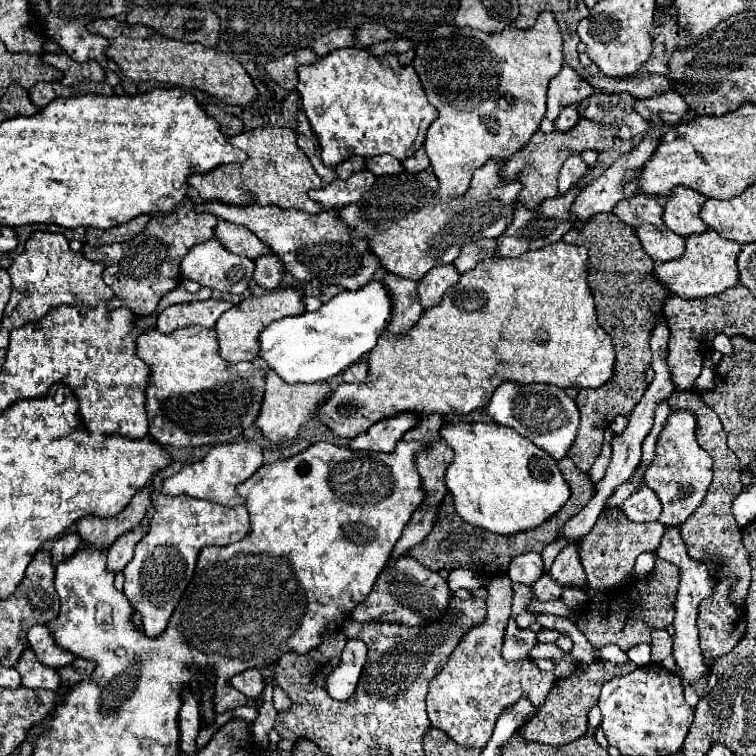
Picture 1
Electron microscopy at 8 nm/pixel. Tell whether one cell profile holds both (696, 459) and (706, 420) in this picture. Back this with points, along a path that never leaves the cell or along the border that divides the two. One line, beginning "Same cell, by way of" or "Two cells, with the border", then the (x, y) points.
Two cells, with the border (672, 411), (687, 409), (697, 417), (697, 442), (713, 459), (712, 482), (707, 496), (705, 496), (701, 505), (693, 514)

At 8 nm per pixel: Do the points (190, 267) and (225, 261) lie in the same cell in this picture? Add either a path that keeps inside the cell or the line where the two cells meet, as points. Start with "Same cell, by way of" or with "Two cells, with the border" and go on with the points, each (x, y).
Same cell, by way of (202, 267)

